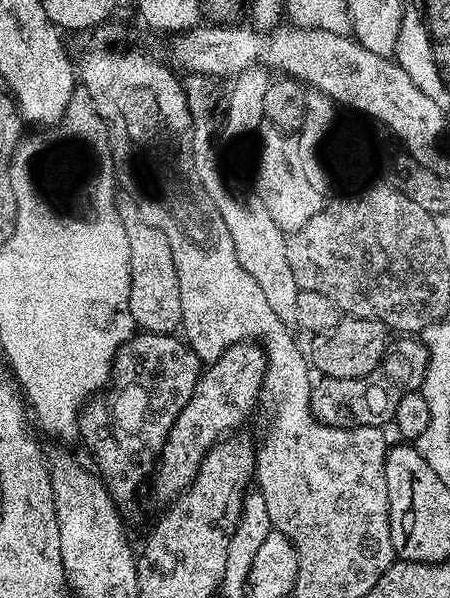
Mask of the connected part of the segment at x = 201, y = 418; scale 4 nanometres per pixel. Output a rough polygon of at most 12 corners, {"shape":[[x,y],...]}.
{"shape":[[233,345],[199,377],[152,474],[173,503],[259,404],[268,353]]}

